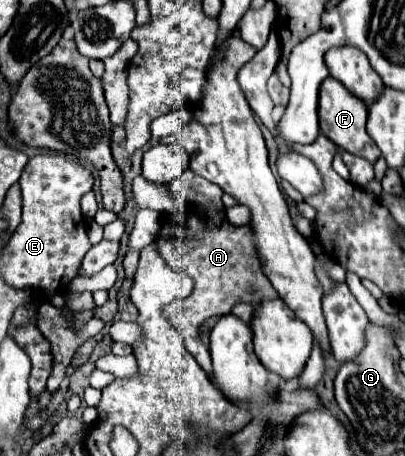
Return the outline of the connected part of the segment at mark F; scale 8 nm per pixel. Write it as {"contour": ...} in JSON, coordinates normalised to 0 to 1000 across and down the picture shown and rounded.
{"contour":[[[807,169],[798,178],[793,204],[788,204],[788,274],[793,274],[793,287],[827,318],[837,318],[847,331],[926,357],[941,344],[941,331],[931,327],[931,318],[921,318],[921,305],[906,296],[901,265],[906,265],[906,230],[891,217],[881,217],[877,208],[867,208],[842,182],[832,182],[832,173]]]}

